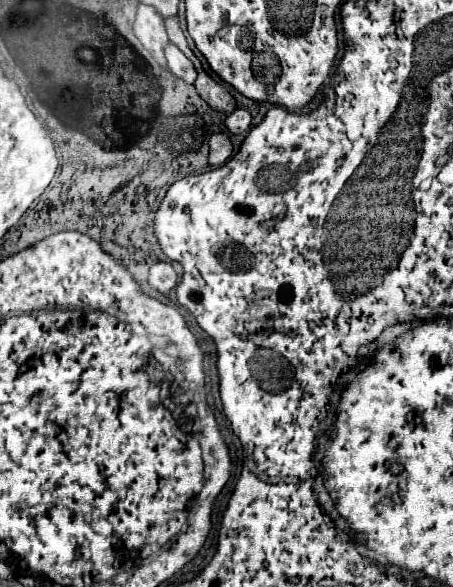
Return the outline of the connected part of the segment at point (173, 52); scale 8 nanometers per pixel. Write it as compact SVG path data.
M168 43L166 49L164 49L164 53L166 53L168 69L170 69L176 77L184 79L186 83L194 83L194 81L196 81L196 69L194 69L192 61L190 61L174 43Z

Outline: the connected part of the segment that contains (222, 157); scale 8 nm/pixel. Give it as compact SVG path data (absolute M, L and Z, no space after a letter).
M214 133L210 137L210 165L224 165L232 155L232 143L228 133Z

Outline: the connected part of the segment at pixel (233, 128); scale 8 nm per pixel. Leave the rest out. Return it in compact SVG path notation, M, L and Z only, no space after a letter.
M234 109L228 117L226 117L226 127L230 133L246 133L248 127L250 127L250 113L246 109Z

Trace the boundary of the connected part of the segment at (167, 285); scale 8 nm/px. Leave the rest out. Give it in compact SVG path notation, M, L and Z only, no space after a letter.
M156 263L148 271L148 283L160 293L168 293L176 287L176 271L170 263Z

